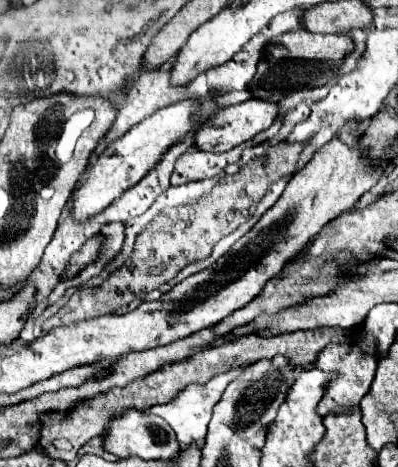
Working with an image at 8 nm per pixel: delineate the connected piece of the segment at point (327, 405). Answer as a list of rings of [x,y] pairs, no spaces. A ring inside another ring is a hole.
[[[341,344],[341,346],[329,346],[329,348],[325,348],[325,352],[321,352],[321,356],[317,358],[315,368],[321,368],[325,372],[335,370],[339,374],[337,380],[333,380],[329,384],[329,388],[325,390],[325,396],[323,396],[321,404],[319,404],[321,416],[327,416],[329,412],[341,410],[341,406],[359,404],[359,400],[367,394],[371,388],[371,384],[373,384],[375,370],[377,370],[377,360],[373,356],[365,356],[357,344]]]

